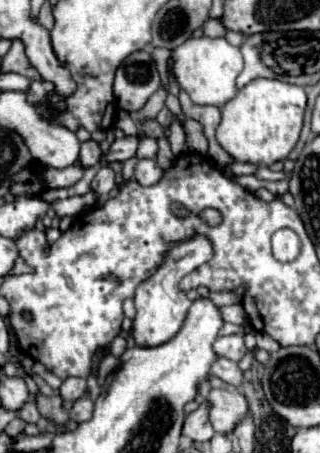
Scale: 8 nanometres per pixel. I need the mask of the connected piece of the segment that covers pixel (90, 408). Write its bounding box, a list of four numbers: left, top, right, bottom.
[70,398,94,422]

